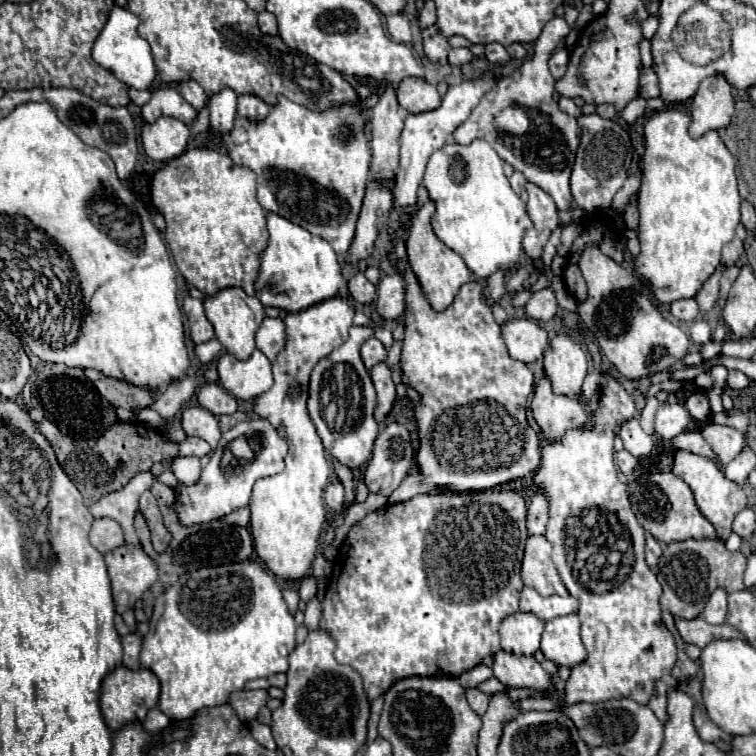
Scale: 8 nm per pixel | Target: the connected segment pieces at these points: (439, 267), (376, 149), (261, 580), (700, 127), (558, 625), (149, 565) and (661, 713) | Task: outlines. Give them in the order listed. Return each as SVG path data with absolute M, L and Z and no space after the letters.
M428 201L420 211L418 215L414 217L412 221L412 227L410 227L410 233L408 233L408 239L406 239L406 251L408 251L408 263L410 263L410 269L414 271L420 287L422 287L422 293L426 295L428 303L432 305L434 311L442 311L442 309L448 309L454 301L454 297L458 295L458 289L472 279L472 273L468 271L466 263L462 261L462 257L458 253L454 253L452 249L448 249L432 231L430 227L430 217L434 213L434 203Z
M386 87L380 95L376 107L372 109L370 119L370 149L372 149L372 167L370 175L374 179L390 179L398 169L400 157L400 133L404 127L402 117L398 115L398 99L394 87Z
M246 559L240 563L230 563L230 565L218 565L218 567L202 567L190 573L180 575L178 583L174 583L172 587L168 587L154 603L154 611L150 617L150 631L144 635L142 641L142 653L140 653L140 661L142 667L148 667L150 671L154 671L154 675L160 679L162 685L162 693L160 693L160 701L158 701L158 709L162 713L166 713L170 717L170 721L180 723L180 721L188 721L198 709L202 707L214 707L214 705L224 705L228 695L232 691L240 691L244 687L244 683L248 679L258 679L258 677L270 677L274 673L284 673L288 671L288 655L292 653L292 649L296 647L296 621L294 615L290 613L284 597L282 597L282 587L278 583L278 579L274 577L274 573L270 573L266 569L266 565L262 561L254 561L254 559Z
M722 75L706 77L690 105L692 127L690 135L700 137L710 129L720 129L730 123L734 113L732 85Z
M572 613L546 621L540 651L556 667L572 669L574 665L580 665L586 659L586 647L582 645L580 637L578 615Z
M124 543L122 547L104 555L108 575L112 581L112 595L116 601L116 613L132 609L146 589L158 579L154 561L142 551Z
M656 681L656 691L648 703L648 707L654 711L654 715L662 723L666 721L666 689L668 689L668 685L664 681Z

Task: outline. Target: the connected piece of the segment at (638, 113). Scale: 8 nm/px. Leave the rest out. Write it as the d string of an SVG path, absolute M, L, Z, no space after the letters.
M636 97L636 99L630 101L630 105L626 105L626 109L620 113L620 119L622 119L624 123L628 123L628 125L634 125L636 119L642 117L644 109L646 109L646 99Z

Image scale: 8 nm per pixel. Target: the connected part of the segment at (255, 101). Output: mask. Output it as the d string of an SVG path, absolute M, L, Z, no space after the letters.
M238 95L238 115L248 117L248 119L264 119L268 113L270 105L264 103L260 97L256 95Z

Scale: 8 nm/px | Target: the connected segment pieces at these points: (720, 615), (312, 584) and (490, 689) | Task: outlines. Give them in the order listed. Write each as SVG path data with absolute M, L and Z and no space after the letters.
M718 587L718 589L710 595L710 599L708 599L706 607L704 607L702 617L704 617L708 623L712 623L712 625L720 625L720 623L726 621L726 613L728 613L728 593L726 593L726 589Z
M312 575L304 577L300 583L298 583L298 593L302 597L302 601L308 601L310 597L316 595L316 579Z
M493 677L485 681L484 683L481 683L477 688L484 693L495 694L498 692L503 692L509 687L507 685L502 684L500 681L498 681L498 679Z

